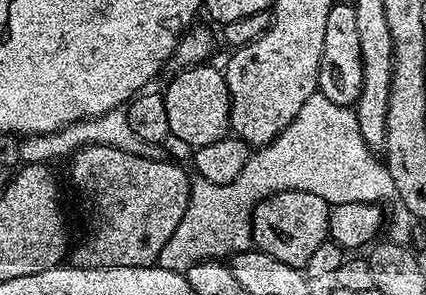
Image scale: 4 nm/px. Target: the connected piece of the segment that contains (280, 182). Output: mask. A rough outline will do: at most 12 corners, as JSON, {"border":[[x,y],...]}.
{"border":[[317,92],[232,183],[191,183],[155,265],[253,249],[280,190],[332,206],[396,198],[355,109]]}

